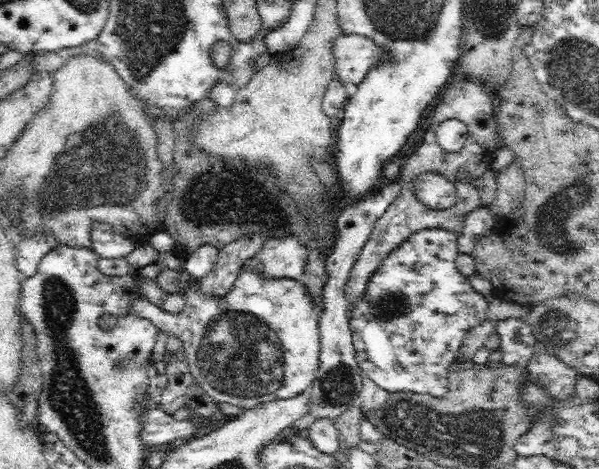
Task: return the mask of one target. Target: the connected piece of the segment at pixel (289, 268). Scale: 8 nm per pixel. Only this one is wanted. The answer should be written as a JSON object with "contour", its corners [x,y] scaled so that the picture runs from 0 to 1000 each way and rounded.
{"contour":[[[446,507],[417,567],[449,595],[501,597],[509,586],[513,529],[494,507]]]}

